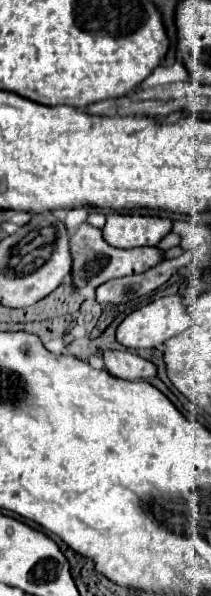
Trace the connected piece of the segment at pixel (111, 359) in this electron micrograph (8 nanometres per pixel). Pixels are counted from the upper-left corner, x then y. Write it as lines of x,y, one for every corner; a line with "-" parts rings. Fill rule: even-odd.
104,350
102,354
106,370
124,380
146,380
156,376
156,366
138,354
126,352
126,350

